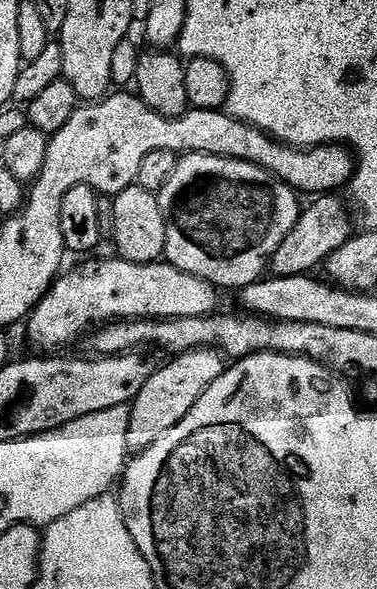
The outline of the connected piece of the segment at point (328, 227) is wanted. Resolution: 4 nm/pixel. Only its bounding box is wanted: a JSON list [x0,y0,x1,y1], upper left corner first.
[271,194,353,276]

